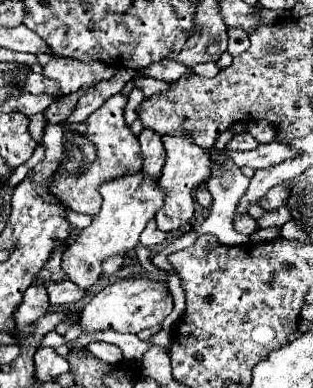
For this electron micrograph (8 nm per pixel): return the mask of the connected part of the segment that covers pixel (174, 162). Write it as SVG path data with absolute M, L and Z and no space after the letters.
M162 136L162 142L166 148L166 162L158 186L164 192L164 206L156 214L156 224L162 232L176 232L194 216L192 190L210 178L210 154L200 146L194 146L192 138L188 136Z

